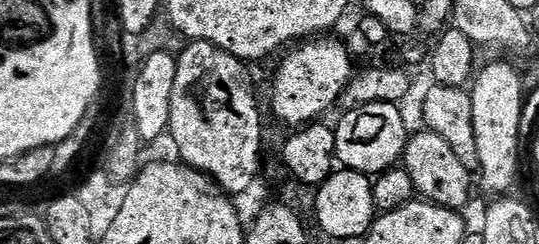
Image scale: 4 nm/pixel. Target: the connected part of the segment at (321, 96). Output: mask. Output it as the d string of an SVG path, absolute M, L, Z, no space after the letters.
M315 37L291 49L296 51L288 50L275 75L275 84L271 87L271 107L281 122L288 123L288 128L298 129L323 117L331 106L335 107L340 102L343 90L352 79L351 55L346 45L327 38L331 37Z

